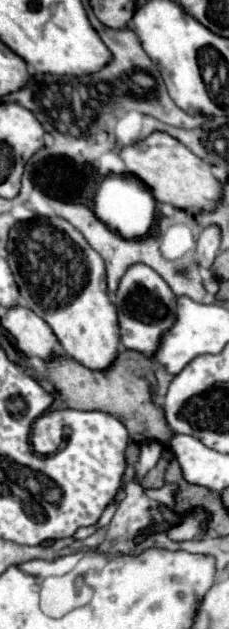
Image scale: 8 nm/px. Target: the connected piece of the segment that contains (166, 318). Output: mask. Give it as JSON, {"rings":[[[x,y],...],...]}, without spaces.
{"rings":[[[133,264],[121,278],[115,294],[115,306],[119,314],[121,344],[129,350],[137,350],[145,356],[153,356],[161,344],[161,336],[173,326],[177,312],[177,296],[165,284],[165,280],[145,264]]]}

